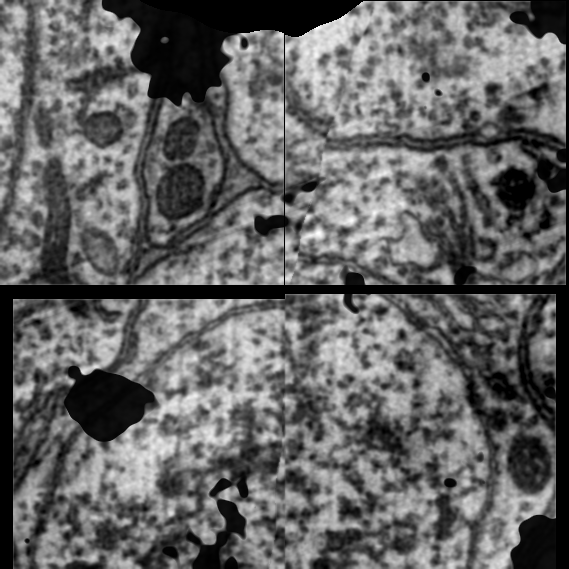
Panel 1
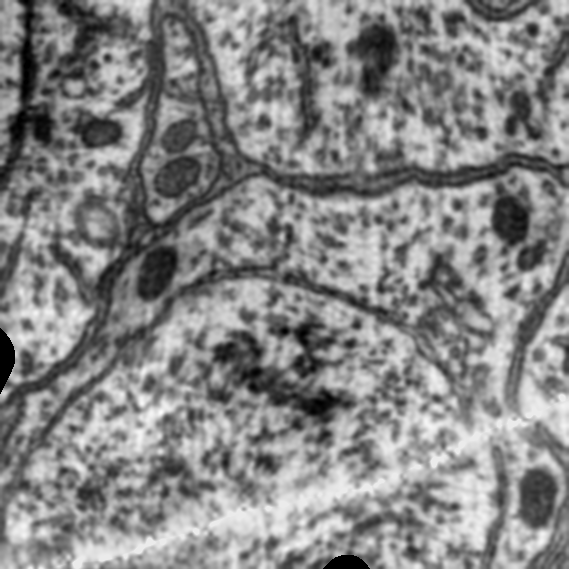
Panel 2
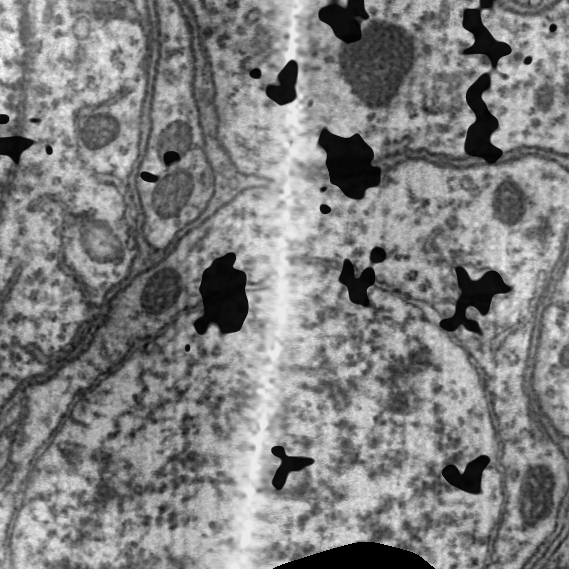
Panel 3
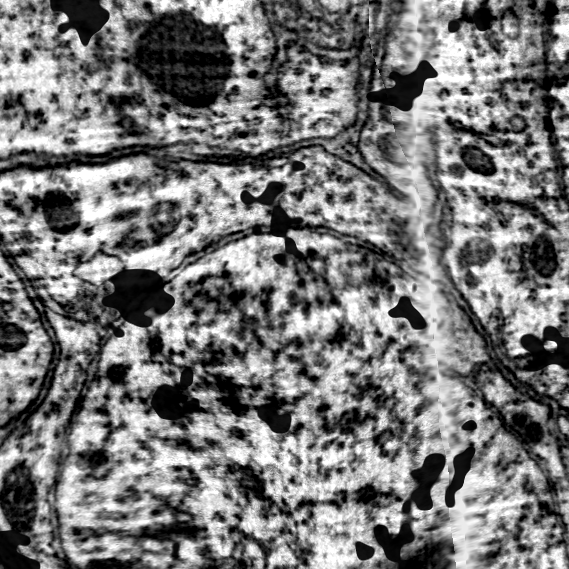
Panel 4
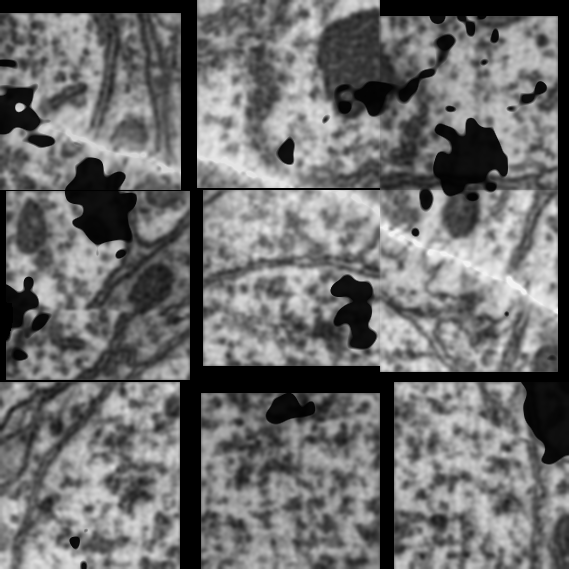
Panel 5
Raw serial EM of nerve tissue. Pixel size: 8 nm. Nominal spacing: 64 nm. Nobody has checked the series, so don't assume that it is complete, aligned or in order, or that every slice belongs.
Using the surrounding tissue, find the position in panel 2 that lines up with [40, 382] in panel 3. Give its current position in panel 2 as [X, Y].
[32, 390]

